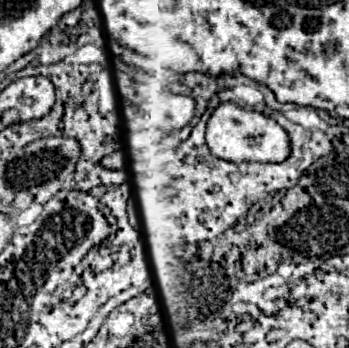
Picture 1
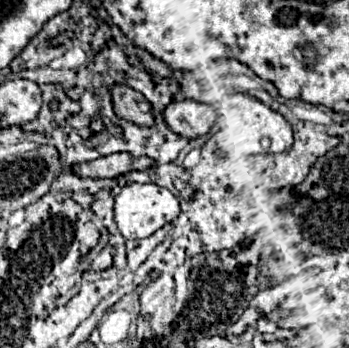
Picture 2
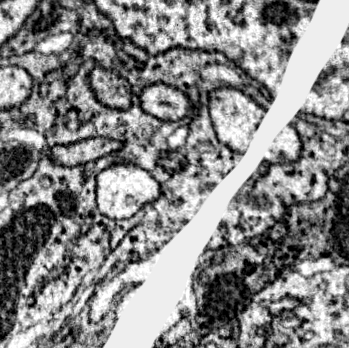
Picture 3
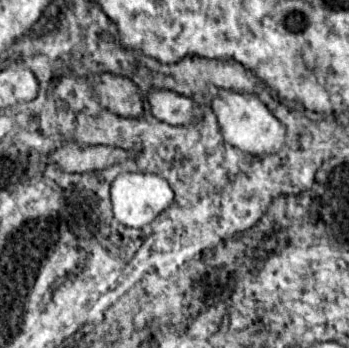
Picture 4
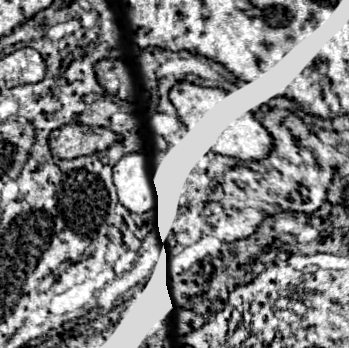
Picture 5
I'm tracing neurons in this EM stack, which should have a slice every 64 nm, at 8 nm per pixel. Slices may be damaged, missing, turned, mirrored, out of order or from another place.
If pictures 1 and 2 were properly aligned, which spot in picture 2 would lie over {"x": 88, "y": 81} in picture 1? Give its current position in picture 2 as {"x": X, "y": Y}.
{"x": 75, "y": 88}

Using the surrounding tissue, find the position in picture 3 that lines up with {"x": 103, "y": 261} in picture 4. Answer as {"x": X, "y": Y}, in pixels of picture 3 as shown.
{"x": 88, "y": 252}

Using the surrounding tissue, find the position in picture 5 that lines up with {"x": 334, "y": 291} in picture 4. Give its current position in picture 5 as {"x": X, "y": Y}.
{"x": 320, "y": 298}

